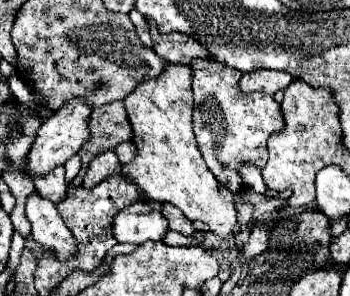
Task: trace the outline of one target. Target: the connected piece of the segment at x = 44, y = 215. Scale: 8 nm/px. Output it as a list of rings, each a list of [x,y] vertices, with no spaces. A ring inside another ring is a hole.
[[[33,194],[31,200],[27,200],[25,212],[31,222],[31,236],[37,244],[55,252],[61,262],[67,262],[77,254],[77,240],[61,220],[55,204]]]

